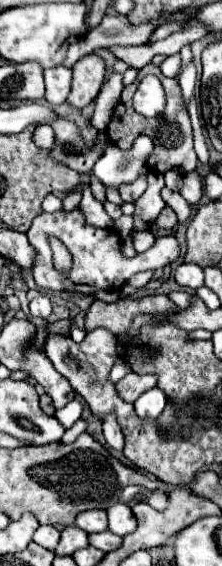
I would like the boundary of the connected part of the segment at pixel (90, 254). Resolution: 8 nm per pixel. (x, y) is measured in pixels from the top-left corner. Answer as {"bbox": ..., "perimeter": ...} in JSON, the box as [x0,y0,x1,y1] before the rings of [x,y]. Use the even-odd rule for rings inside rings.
{"bbox":[28,209,180,295],"perimeter":[[[74,209],[70,213],[64,213],[64,211],[40,213],[32,221],[32,227],[28,231],[28,241],[36,251],[34,265],[32,265],[32,277],[40,287],[52,289],[52,291],[70,289],[70,291],[78,291],[78,293],[86,293],[86,295],[90,295],[98,289],[110,289],[110,291],[118,289],[124,283],[128,283],[128,279],[134,273],[148,271],[148,269],[152,269],[152,271],[162,269],[180,257],[180,245],[178,245],[176,237],[166,235],[166,237],[158,237],[156,243],[146,253],[126,259],[120,253],[120,237],[116,235],[116,231],[114,229],[96,229],[96,227],[88,225],[84,221],[84,215],[78,209]],[[48,237],[58,237],[66,245],[66,249],[72,253],[74,265],[66,275],[58,273],[52,265],[52,249],[50,249]]]}

